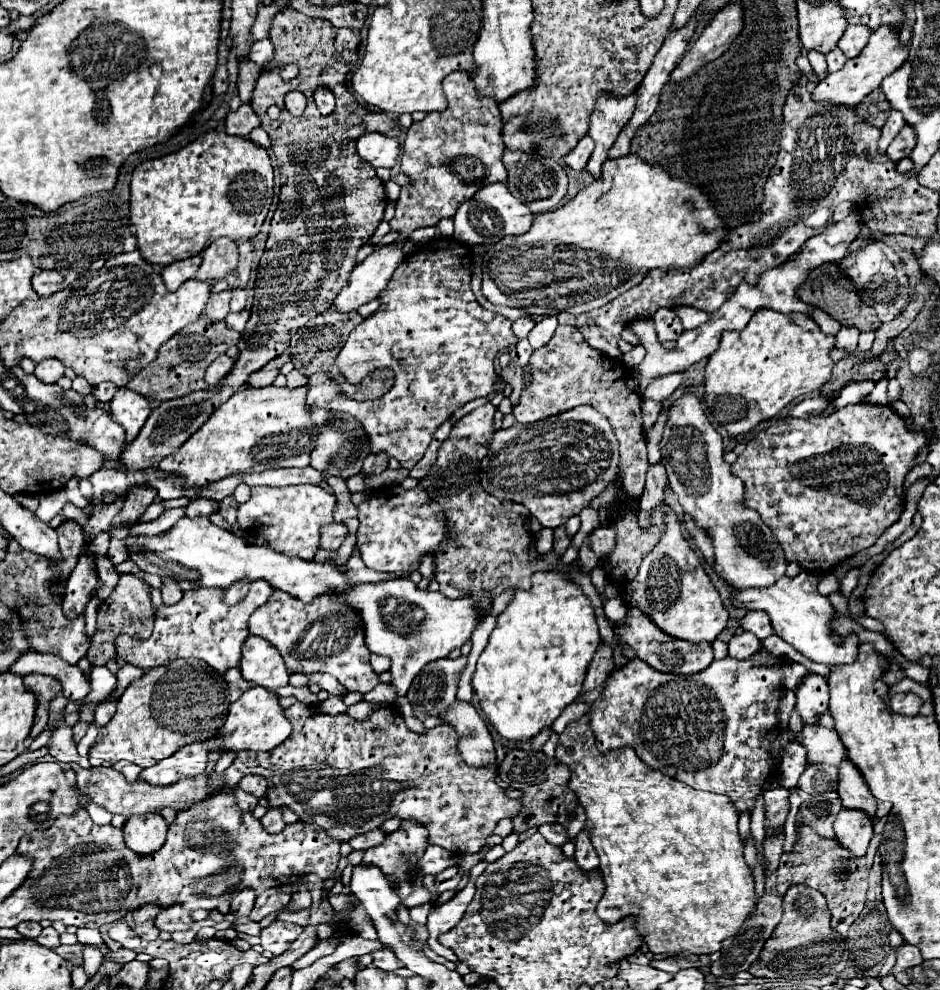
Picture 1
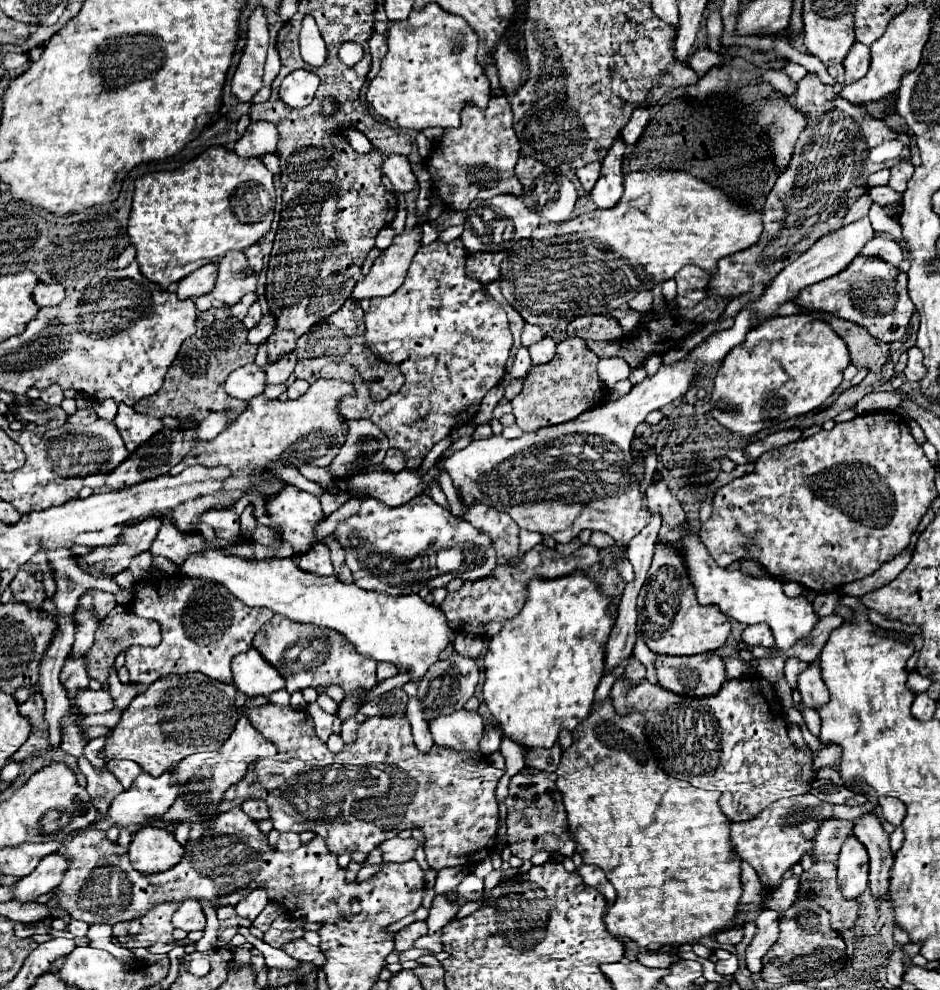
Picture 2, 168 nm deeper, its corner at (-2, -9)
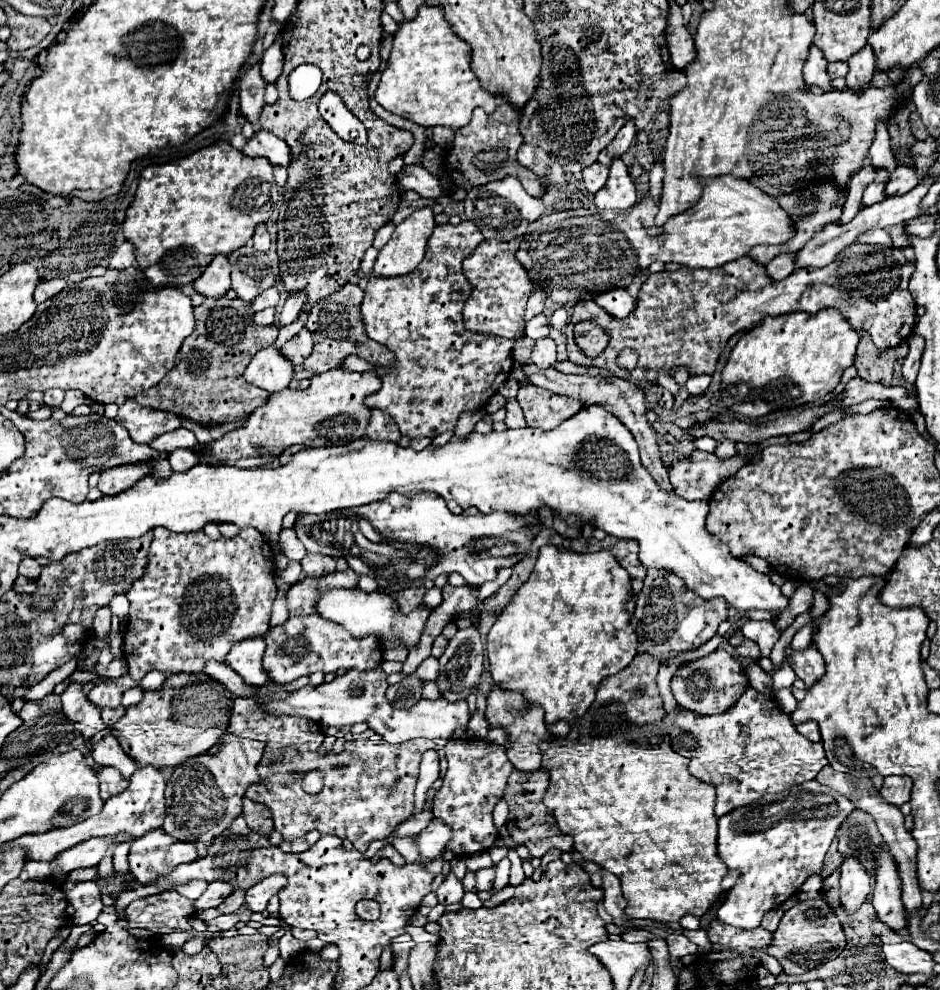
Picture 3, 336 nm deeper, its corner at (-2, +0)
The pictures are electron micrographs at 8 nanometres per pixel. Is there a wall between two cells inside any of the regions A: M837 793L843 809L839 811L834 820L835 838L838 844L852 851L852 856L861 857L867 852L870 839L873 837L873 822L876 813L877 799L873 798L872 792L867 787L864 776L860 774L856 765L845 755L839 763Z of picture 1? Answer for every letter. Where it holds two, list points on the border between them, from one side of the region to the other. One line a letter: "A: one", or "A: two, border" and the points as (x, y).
A: two, border (843, 808), (863, 810), (873, 819)

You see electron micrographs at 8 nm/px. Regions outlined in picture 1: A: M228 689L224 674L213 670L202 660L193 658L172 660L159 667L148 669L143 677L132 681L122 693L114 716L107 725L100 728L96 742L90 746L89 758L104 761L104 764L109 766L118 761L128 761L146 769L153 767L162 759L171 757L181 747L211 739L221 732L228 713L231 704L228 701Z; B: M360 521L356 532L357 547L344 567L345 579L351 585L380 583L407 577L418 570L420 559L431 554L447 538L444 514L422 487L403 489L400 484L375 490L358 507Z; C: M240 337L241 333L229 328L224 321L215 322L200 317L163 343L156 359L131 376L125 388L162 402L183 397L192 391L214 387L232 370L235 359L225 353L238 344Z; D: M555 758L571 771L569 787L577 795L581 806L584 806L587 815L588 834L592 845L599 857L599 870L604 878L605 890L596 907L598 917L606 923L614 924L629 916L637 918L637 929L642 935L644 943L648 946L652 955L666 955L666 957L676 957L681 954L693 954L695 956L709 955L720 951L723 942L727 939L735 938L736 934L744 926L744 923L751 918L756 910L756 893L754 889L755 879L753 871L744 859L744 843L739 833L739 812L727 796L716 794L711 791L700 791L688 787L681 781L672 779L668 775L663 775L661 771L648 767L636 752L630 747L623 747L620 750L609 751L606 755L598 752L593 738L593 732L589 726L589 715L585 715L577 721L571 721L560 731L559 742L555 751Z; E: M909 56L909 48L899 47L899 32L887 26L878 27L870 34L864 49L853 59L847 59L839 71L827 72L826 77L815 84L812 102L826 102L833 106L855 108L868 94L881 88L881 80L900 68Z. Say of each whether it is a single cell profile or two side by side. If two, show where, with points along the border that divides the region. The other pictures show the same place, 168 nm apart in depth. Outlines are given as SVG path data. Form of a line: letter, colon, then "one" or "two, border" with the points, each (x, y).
A: one
B: two, border (356, 548), (359, 551), (361, 560), (369, 568), (389, 571), (395, 577)
C: two, border (225, 354), (218, 355), (207, 365), (203, 373), (203, 380), (208, 386)
D: one
E: one

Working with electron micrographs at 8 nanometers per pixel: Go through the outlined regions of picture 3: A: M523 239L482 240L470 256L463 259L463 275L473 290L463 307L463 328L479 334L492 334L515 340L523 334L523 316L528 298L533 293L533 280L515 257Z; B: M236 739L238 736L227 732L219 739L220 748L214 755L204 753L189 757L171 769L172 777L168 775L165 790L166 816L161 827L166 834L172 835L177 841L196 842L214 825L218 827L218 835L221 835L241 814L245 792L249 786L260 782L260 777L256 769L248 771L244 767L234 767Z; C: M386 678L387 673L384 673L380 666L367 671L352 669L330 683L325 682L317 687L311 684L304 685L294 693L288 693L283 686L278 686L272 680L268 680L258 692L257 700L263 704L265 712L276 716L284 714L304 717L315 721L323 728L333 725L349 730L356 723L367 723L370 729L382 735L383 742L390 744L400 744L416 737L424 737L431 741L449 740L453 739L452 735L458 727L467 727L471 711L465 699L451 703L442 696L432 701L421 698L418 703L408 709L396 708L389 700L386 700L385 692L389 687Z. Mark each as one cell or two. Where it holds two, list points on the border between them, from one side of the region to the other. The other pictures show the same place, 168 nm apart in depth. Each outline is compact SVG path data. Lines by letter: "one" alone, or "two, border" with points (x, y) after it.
A: one
B: one
C: one

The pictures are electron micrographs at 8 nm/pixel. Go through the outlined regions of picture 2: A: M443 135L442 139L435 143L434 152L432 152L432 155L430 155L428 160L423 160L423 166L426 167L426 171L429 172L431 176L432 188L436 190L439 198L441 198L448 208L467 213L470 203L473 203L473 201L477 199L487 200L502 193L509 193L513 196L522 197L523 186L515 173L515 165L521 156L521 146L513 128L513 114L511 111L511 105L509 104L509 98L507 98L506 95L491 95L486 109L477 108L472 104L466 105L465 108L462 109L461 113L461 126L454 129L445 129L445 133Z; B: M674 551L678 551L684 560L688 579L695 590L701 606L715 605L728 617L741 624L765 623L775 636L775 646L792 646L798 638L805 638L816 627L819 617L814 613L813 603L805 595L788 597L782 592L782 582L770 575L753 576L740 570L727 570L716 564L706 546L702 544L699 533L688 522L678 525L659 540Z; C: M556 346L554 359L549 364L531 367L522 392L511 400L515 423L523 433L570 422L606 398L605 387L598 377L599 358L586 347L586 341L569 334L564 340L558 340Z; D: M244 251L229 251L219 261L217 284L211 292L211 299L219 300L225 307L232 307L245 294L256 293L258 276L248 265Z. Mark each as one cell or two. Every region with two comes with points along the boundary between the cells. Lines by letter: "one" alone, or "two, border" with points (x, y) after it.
A: one
B: one
C: one
D: one

